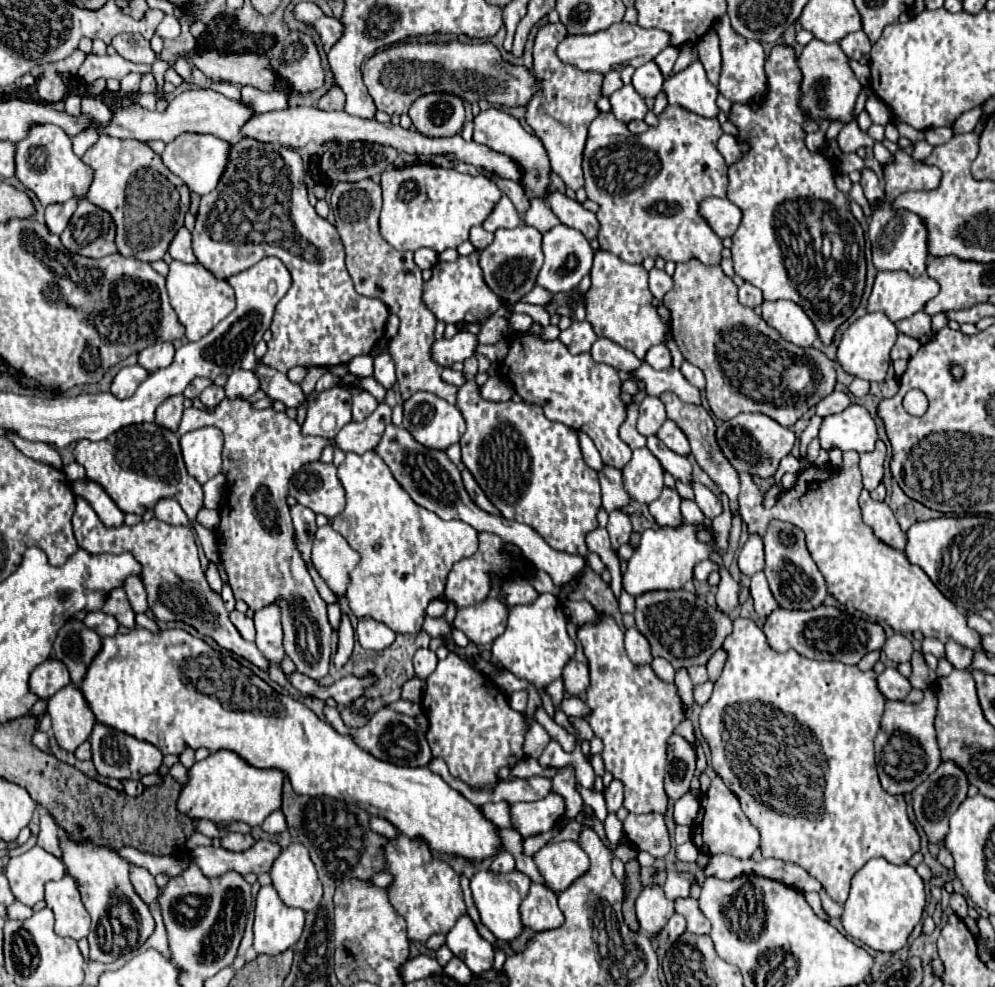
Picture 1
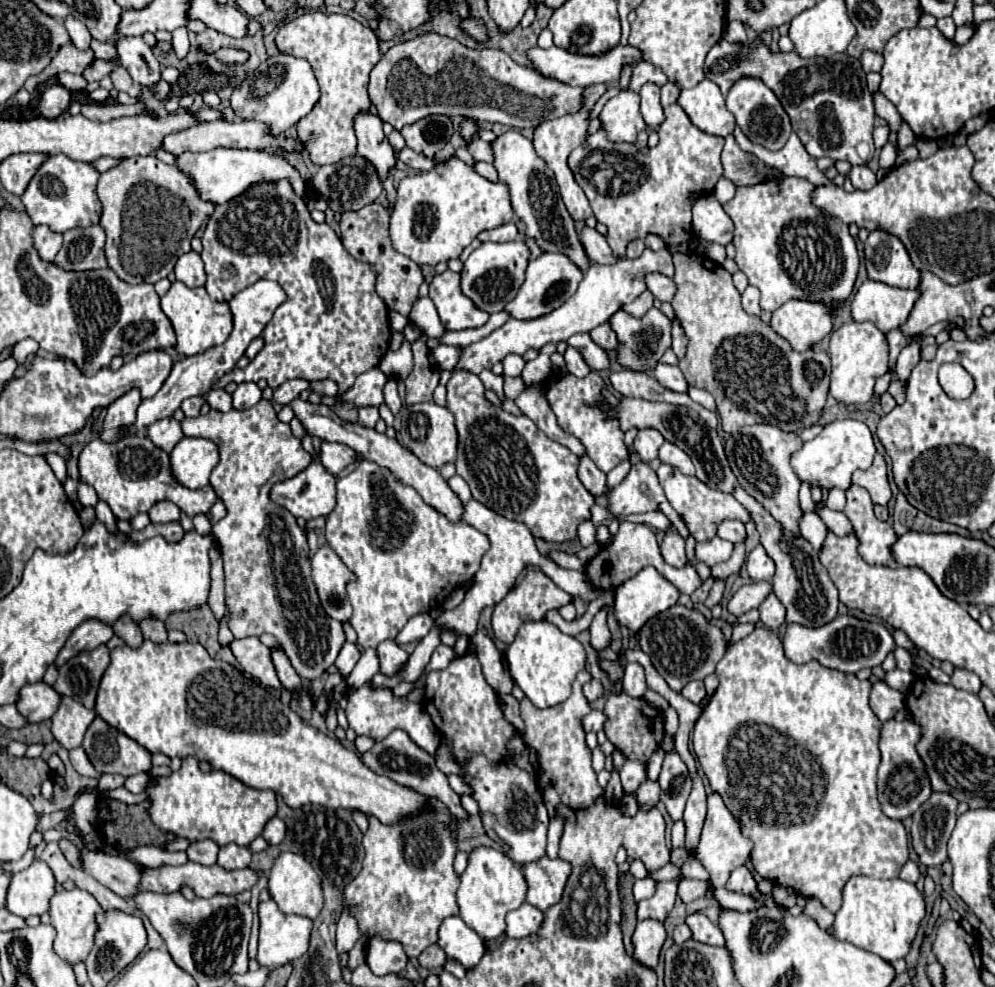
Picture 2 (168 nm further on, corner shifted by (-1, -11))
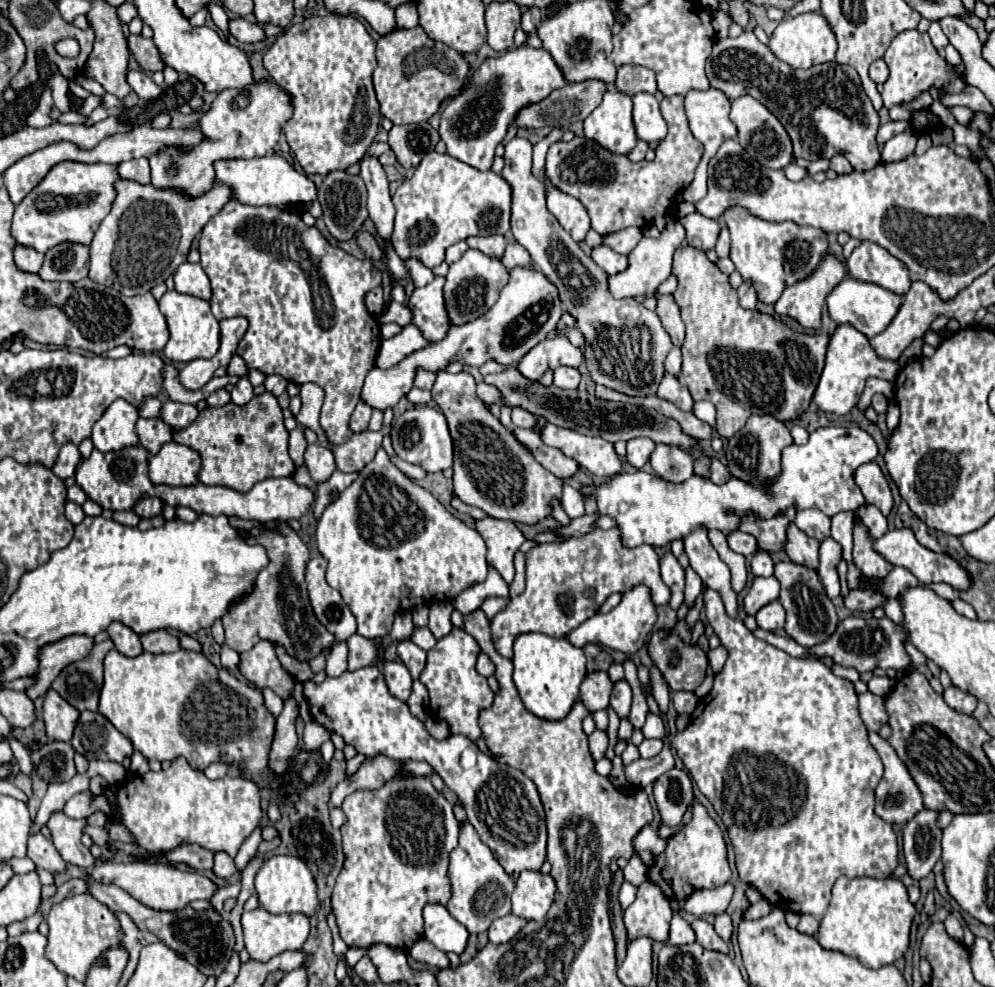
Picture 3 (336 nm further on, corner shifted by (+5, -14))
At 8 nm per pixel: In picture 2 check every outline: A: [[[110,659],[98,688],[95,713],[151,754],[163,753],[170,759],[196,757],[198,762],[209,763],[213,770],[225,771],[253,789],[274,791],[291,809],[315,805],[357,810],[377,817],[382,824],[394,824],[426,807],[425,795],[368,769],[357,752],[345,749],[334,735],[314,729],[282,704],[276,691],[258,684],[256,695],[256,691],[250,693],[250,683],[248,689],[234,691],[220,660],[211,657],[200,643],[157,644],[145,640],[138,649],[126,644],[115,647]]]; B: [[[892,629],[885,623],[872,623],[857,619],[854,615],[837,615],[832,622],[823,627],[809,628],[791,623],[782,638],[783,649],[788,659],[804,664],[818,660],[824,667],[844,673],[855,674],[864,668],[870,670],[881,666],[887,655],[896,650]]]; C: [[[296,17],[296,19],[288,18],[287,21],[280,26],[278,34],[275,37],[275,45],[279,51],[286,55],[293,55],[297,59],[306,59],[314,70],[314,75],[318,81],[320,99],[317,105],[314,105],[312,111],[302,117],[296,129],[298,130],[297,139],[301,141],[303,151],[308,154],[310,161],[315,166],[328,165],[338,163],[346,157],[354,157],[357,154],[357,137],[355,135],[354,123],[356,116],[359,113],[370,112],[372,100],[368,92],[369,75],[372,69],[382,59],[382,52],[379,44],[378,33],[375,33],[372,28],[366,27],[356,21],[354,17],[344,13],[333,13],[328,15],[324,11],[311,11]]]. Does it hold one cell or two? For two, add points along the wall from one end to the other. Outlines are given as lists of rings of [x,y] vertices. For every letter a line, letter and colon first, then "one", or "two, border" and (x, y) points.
A: one
B: one
C: one

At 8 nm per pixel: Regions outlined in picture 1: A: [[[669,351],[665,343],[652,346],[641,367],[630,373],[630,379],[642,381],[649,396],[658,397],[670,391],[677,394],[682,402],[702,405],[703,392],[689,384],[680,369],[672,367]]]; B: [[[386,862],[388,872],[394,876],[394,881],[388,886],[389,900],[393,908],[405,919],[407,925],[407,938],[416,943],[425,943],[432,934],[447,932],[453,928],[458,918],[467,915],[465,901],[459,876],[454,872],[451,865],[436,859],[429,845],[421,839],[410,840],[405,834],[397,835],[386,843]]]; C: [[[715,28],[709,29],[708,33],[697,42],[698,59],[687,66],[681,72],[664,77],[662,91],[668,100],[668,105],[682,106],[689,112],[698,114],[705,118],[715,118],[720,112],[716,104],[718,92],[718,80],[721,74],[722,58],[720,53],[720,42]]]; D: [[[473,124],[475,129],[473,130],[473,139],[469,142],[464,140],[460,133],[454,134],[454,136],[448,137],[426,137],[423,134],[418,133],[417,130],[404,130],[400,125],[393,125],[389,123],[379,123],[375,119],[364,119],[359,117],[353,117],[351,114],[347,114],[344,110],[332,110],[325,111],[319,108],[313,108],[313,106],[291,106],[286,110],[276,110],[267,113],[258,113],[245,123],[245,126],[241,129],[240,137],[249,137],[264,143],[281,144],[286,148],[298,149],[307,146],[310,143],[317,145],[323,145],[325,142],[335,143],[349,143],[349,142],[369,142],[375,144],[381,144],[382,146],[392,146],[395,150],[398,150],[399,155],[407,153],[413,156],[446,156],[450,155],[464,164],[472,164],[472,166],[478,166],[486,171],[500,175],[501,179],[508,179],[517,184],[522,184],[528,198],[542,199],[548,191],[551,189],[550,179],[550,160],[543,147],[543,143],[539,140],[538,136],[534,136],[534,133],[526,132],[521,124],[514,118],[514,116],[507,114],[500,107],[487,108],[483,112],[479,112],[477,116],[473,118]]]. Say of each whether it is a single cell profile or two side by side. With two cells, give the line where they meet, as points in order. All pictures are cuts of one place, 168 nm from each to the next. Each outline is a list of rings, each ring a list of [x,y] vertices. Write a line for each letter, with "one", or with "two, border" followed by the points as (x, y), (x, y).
A: two, border (644, 362), (657, 370), (672, 367)
B: one
C: two, border (698, 58), (698, 61), (703, 66), (706, 77), (716, 85)
D: two, border (472, 140), (485, 143), (492, 149), (509, 155), (525, 171), (521, 175), (522, 183)

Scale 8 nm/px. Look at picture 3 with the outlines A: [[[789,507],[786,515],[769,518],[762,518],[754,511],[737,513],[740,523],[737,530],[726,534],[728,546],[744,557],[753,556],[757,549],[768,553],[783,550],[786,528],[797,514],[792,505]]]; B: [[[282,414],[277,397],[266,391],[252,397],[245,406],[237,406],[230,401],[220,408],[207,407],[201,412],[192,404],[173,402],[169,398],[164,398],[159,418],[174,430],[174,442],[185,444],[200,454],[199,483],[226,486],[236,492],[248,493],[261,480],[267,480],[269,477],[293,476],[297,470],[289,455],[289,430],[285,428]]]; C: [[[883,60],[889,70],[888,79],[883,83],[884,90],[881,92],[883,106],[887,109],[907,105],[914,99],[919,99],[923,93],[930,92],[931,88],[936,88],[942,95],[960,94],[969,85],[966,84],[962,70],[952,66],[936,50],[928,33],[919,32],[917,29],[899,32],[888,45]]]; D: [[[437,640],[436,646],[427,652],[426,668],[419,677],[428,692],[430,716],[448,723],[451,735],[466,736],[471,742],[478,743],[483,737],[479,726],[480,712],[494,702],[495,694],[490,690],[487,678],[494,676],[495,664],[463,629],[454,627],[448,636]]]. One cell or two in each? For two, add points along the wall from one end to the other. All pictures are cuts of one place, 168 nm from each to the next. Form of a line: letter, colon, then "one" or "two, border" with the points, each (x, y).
A: two, border (738, 529), (749, 533), (755, 539), (759, 548)
B: two, border (199, 412), (188, 425), (174, 430)
C: one
D: two, border (480, 650), (476, 657), (475, 669), (486, 679)

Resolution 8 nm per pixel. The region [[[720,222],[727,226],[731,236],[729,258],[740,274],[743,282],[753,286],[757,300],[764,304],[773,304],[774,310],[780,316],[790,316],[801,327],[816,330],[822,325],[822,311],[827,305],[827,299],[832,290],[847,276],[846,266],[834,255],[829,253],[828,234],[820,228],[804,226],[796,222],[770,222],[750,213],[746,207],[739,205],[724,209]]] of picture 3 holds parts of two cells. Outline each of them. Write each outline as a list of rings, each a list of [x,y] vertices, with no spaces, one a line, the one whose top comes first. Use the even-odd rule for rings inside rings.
[[[739,205],[724,209],[720,222],[727,226],[731,236],[729,258],[743,282],[753,286],[757,300],[775,305],[788,286],[808,279],[823,264],[829,253],[828,234],[820,228],[796,222],[770,222],[750,213]]]
[[[827,254],[827,259],[820,264],[814,274],[806,280],[802,280],[793,286],[788,286],[774,305],[774,310],[780,316],[790,316],[801,327],[816,330],[822,325],[822,311],[827,305],[827,299],[832,290],[840,284],[840,281],[847,276],[846,266],[843,265],[834,255]]]

